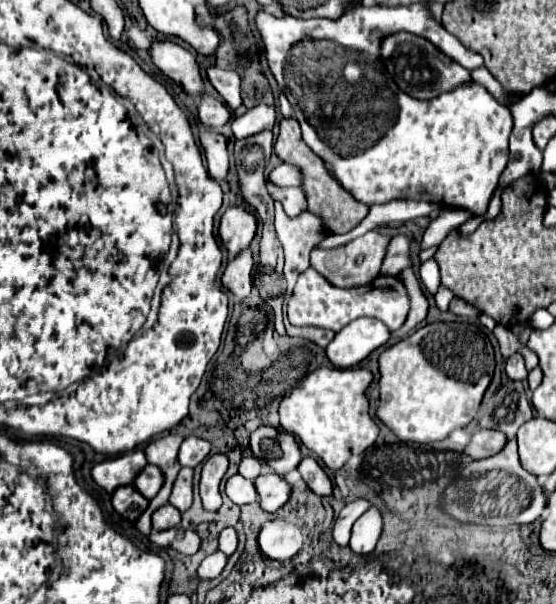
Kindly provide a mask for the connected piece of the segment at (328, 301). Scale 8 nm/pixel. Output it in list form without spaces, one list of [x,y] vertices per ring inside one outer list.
[[[308,268],[300,274],[296,288],[288,302],[288,320],[294,326],[322,326],[328,330],[342,330],[356,318],[368,316],[382,320],[390,330],[400,328],[408,314],[408,296],[402,282],[394,276],[380,276],[374,282],[358,288],[336,288],[330,286],[314,268]]]

